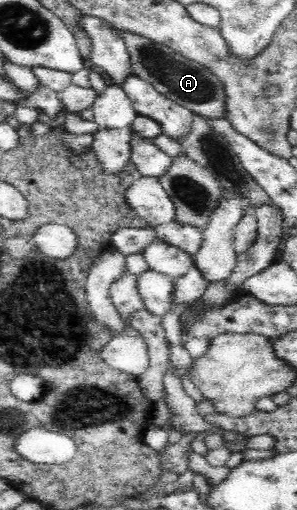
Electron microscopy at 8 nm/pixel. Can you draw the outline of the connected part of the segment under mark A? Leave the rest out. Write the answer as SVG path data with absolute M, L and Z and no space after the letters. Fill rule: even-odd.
M120 29L119 33L128 49L133 74L149 82L160 94L172 102L193 113L208 119L226 119L226 110L228 110L226 87L224 87L222 79L208 67L172 50L172 47L158 44L142 34L136 34L136 32L126 29Z

